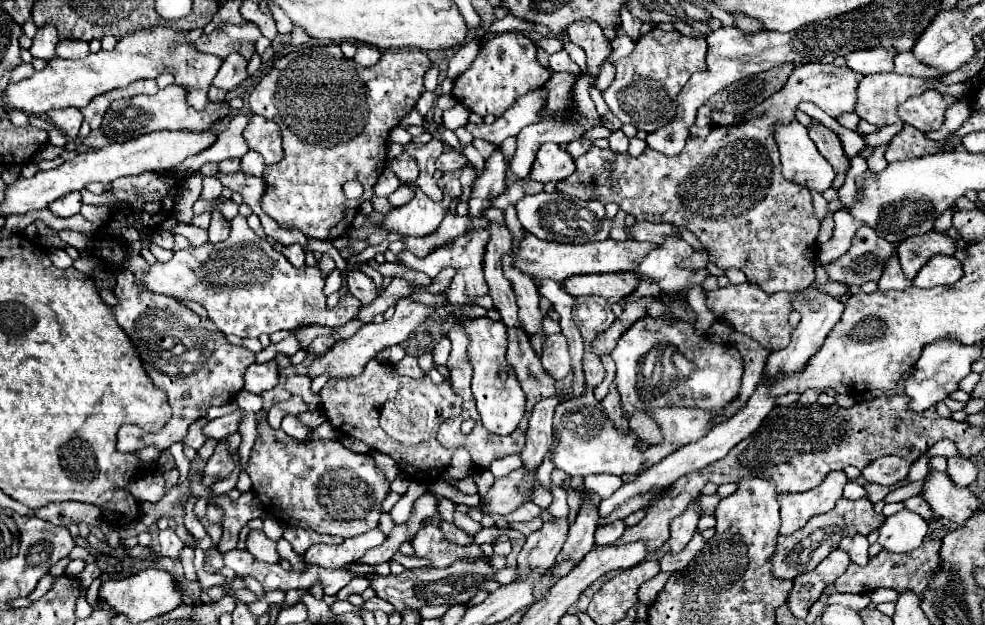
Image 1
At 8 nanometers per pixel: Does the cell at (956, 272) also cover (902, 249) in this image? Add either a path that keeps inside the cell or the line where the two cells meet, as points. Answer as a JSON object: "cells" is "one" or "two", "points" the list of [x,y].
{"cells":"two","points":[[912,279],[915,279],[919,270],[933,256],[954,256]]}

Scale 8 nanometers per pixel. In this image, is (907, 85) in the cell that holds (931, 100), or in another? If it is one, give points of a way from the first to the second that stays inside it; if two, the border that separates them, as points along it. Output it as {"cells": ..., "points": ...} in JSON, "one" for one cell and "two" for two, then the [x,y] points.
{"cells":"two","points":[[902,121],[898,115],[898,107],[911,96],[918,95],[927,90],[937,90],[940,94],[955,96],[956,99]]}

